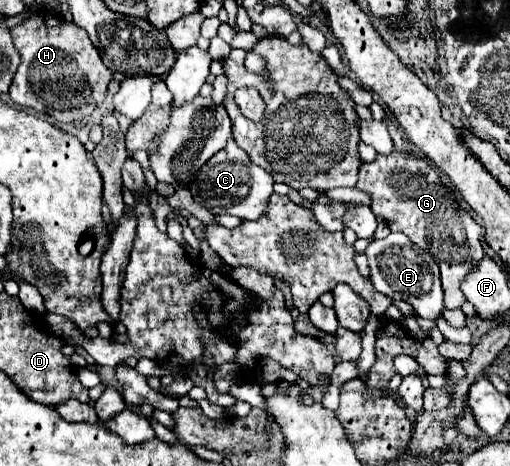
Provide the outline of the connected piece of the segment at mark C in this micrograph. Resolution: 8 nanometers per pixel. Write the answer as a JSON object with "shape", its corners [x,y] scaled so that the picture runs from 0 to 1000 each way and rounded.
{"shape":[[[449,296],[445,313],[429,322],[418,339],[410,339],[406,352],[386,369],[371,408],[378,416],[378,429],[410,451],[453,459],[476,472],[508,472],[524,455],[524,433],[535,416],[535,395],[535,378],[516,361],[500,356],[488,343],[484,326],[473,322],[457,296]]]}

